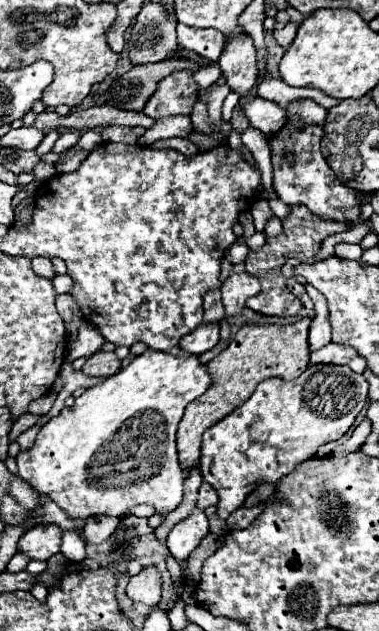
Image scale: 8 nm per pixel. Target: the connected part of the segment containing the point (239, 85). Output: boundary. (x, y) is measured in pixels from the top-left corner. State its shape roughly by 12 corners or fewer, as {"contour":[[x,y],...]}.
{"contour":[[246,33],[226,39],[218,63],[240,99],[258,81],[256,49]]}

